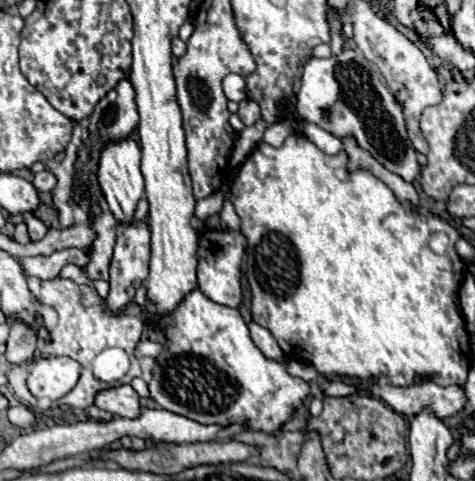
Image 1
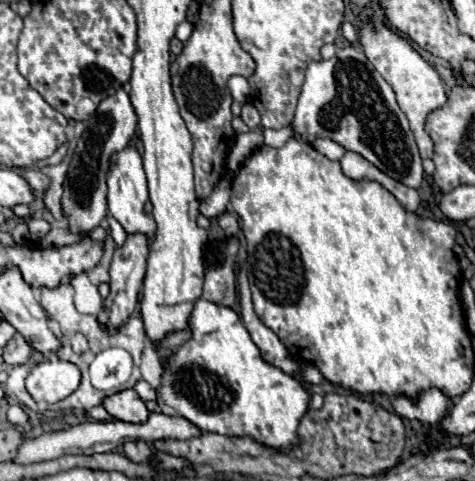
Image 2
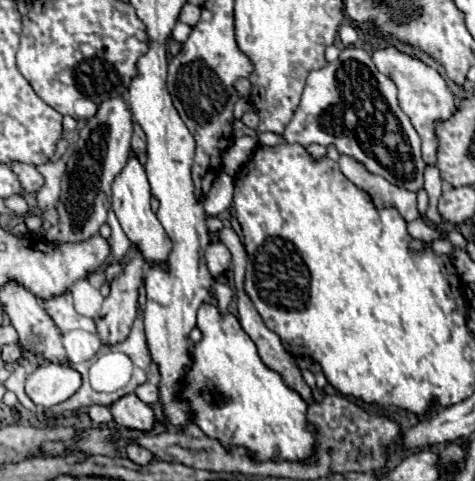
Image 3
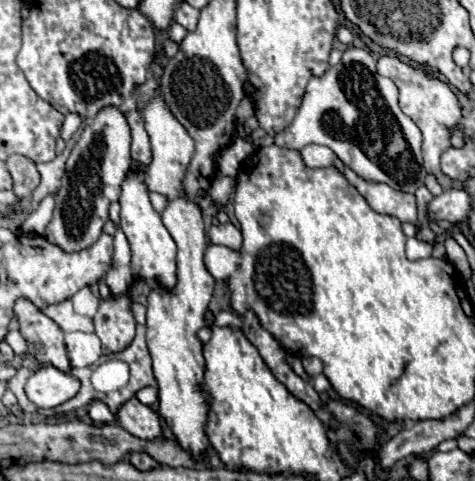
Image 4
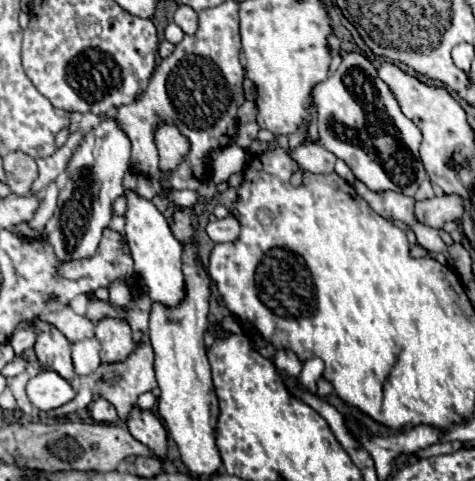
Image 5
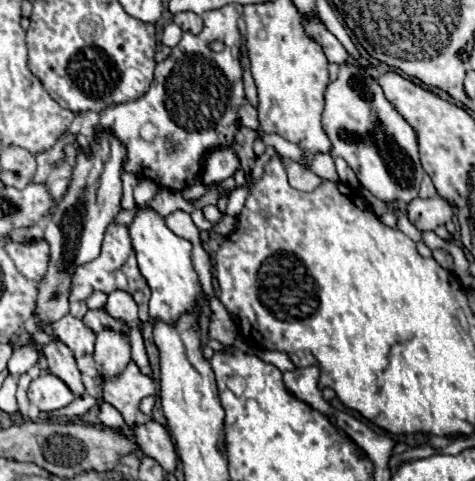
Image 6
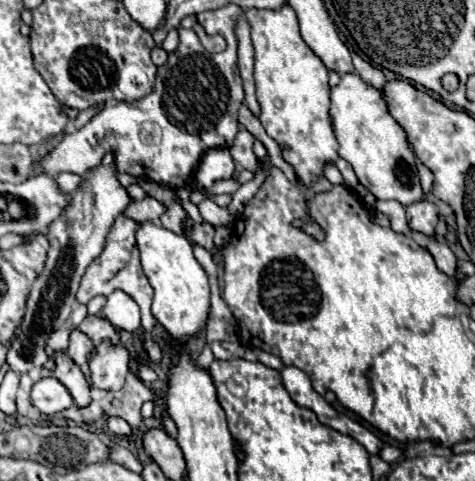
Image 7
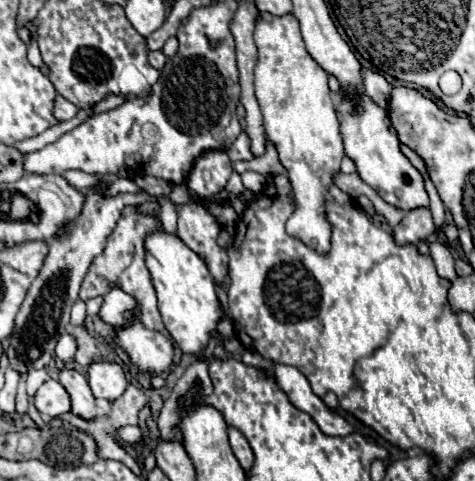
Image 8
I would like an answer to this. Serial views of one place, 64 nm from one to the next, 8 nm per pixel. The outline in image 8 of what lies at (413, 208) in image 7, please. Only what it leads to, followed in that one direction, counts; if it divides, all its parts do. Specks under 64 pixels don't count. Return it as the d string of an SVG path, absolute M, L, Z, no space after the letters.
M414 208L406 212L404 220L392 230L392 234L398 244L414 244L426 240L430 234L434 234L434 230L436 226L430 208Z

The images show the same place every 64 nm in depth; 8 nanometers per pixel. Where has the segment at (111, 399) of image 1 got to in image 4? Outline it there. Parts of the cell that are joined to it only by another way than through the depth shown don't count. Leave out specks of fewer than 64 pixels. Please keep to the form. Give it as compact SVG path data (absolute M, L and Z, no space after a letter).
M130 398L118 408L116 420L124 430L144 440L152 440L152 436L162 434L158 414L150 406L144 406L138 398Z

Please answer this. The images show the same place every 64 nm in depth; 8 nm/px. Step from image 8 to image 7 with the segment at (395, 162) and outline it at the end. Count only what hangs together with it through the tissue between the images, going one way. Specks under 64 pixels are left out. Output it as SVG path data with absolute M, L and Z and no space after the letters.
M356 72L342 74L340 82L330 90L330 120L340 144L340 158L352 164L360 184L378 200L398 200L402 206L424 200L416 168L418 158L408 142L408 134L388 112L380 90L366 84Z

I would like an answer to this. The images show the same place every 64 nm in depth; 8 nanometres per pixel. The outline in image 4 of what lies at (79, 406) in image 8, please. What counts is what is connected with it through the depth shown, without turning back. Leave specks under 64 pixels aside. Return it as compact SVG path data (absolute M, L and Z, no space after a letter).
M18 298L14 302L14 316L18 320L20 334L28 344L28 352L42 364L52 364L62 372L70 372L64 332L58 324L28 298Z

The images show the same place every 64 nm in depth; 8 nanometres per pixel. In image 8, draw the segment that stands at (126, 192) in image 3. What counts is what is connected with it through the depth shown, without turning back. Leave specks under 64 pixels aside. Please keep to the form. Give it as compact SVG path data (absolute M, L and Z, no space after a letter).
M162 230L150 232L144 238L144 248L146 266L158 296L158 312L162 316L166 330L170 332L170 336L182 352L200 354L206 348L210 336L216 334L216 324L222 316L218 308L214 278L208 266L176 234L168 234Z

